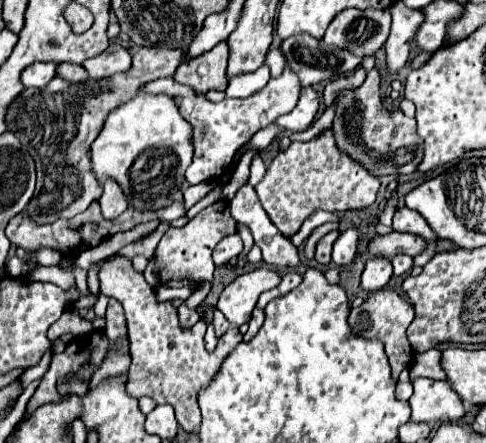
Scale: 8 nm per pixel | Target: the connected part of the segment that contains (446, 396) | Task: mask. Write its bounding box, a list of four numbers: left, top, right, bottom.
[410,377,466,423]

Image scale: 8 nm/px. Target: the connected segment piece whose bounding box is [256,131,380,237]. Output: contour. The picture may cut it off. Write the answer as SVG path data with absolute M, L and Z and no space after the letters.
M326 131L322 133L320 137L312 139L312 141L292 141L288 149L280 151L274 161L270 163L264 179L256 185L256 193L258 193L258 199L262 203L262 207L266 209L268 217L272 219L272 223L278 227L278 231L284 235L284 237L290 237L294 235L300 225L318 209L324 209L324 211L330 211L330 213L336 213L336 211L346 211L346 209L364 209L368 205L372 205L376 201L376 193L378 193L378 187L380 187L380 181L378 177L370 175L364 167L360 167L358 163L354 163L350 157L344 157L336 145L334 145L334 137L332 137L332 131Z

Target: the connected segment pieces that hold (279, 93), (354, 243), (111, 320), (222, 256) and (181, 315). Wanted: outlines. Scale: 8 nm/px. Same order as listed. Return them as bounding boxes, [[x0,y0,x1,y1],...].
[[140,67,302,185],[332,227,358,267],[104,299,126,341],[212,233,244,265],[178,305,200,329]]

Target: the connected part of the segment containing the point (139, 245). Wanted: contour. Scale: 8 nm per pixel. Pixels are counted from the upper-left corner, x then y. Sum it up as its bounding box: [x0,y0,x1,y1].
[116,222,170,259]

